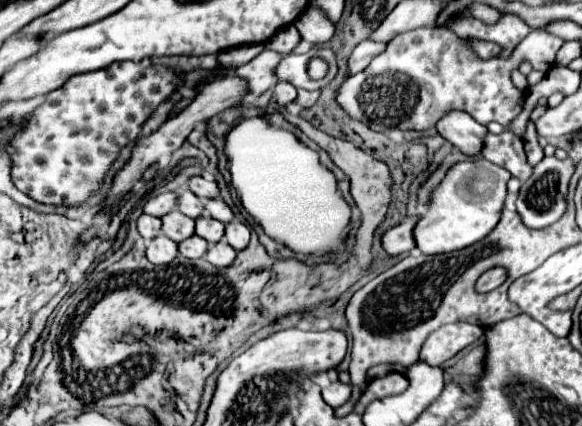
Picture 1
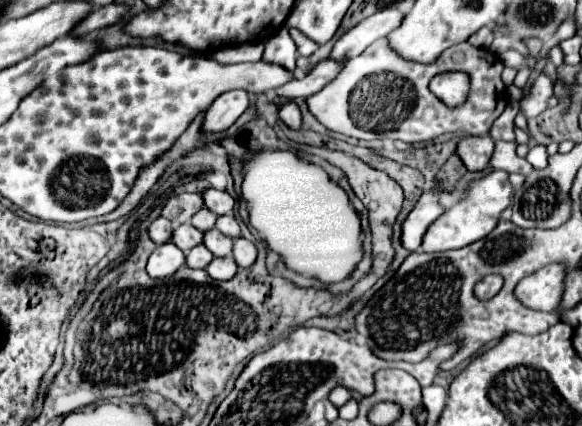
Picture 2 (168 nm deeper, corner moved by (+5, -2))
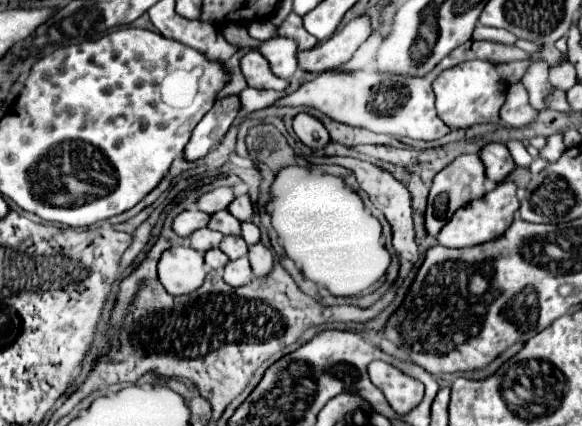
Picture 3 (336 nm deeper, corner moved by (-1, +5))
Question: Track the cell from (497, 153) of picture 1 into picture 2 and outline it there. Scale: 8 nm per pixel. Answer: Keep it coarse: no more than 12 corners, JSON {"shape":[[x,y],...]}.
{"shape":[[496,142],[490,166],[508,174],[534,168],[516,154],[518,142]]}

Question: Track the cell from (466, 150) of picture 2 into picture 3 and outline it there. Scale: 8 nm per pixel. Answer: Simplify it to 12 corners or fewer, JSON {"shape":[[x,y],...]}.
{"shape":[[504,143],[480,151],[486,177],[502,183],[516,163]]}

